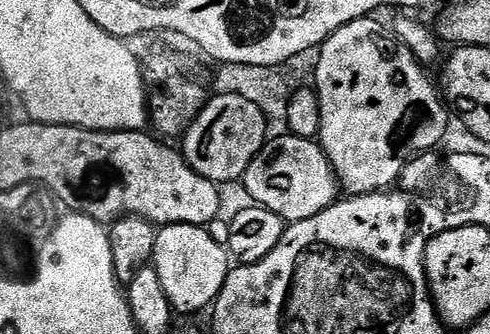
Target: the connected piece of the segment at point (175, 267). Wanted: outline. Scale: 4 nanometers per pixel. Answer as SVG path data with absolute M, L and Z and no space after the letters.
M186 223L162 226L156 232L152 265L160 276L160 284L168 296L171 309L177 313L194 314L204 308L209 309L232 269L227 247L209 232L207 227Z

